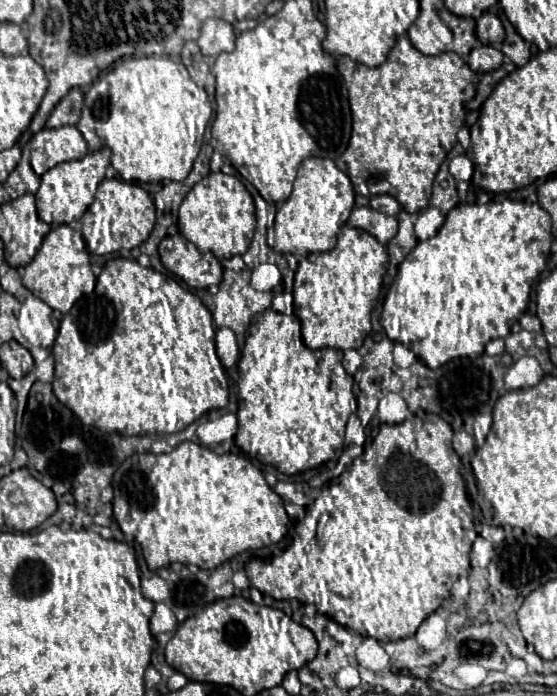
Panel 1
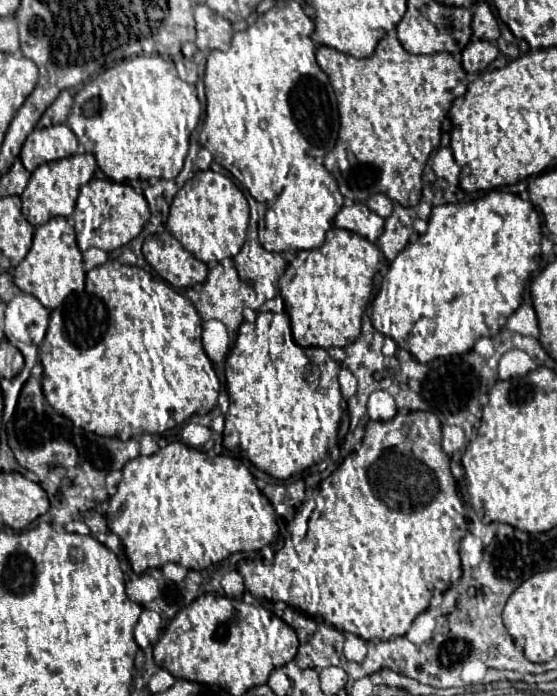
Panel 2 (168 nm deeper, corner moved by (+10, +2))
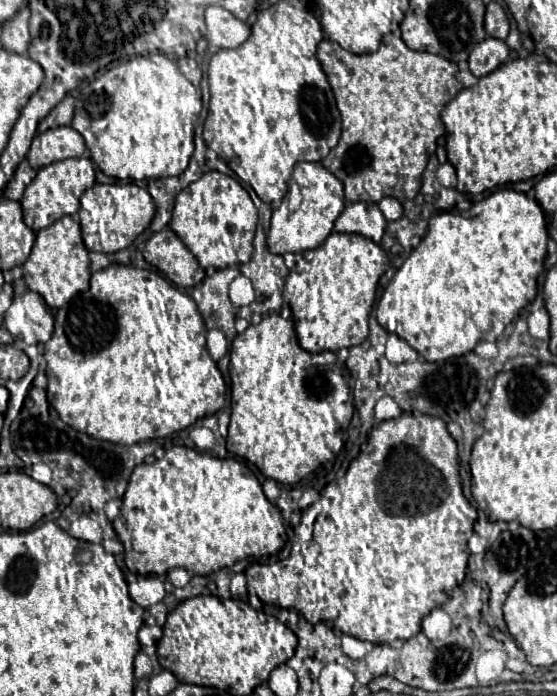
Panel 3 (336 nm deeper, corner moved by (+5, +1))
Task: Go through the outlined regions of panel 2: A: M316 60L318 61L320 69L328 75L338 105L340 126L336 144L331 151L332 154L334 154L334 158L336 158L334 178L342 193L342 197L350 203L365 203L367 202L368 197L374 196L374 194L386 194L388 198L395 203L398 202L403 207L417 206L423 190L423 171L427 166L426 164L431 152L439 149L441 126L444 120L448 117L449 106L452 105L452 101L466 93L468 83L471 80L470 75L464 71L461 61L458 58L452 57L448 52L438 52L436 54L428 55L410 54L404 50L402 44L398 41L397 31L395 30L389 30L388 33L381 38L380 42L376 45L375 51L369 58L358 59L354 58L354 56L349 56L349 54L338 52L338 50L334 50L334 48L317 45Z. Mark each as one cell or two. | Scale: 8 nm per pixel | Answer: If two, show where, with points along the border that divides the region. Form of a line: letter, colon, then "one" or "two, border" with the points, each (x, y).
A: one

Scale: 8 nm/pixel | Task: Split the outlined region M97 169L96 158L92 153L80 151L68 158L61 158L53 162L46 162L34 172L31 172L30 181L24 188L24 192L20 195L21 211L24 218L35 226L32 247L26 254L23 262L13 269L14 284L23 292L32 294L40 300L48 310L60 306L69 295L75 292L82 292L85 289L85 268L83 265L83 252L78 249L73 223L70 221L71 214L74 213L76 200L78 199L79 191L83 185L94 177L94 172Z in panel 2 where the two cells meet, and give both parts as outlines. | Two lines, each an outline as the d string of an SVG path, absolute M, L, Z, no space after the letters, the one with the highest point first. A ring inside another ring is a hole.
M84 151L38 166L34 172L31 172L30 181L20 195L22 215L35 227L46 224L56 216L70 219L76 207L79 191L83 185L93 179L96 169L96 158L92 153Z
M63 216L51 218L34 229L32 247L23 262L12 271L14 284L23 292L32 294L48 310L60 306L69 295L85 289L83 252L78 249L73 223Z

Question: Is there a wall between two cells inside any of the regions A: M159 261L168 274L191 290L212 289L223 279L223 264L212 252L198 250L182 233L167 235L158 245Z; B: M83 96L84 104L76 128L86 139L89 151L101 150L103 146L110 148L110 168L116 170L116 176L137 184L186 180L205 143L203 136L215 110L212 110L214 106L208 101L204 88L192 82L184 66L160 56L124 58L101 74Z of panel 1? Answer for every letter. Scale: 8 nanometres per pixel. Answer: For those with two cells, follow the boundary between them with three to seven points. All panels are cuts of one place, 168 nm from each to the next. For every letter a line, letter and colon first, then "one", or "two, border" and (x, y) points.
A: one
B: one

